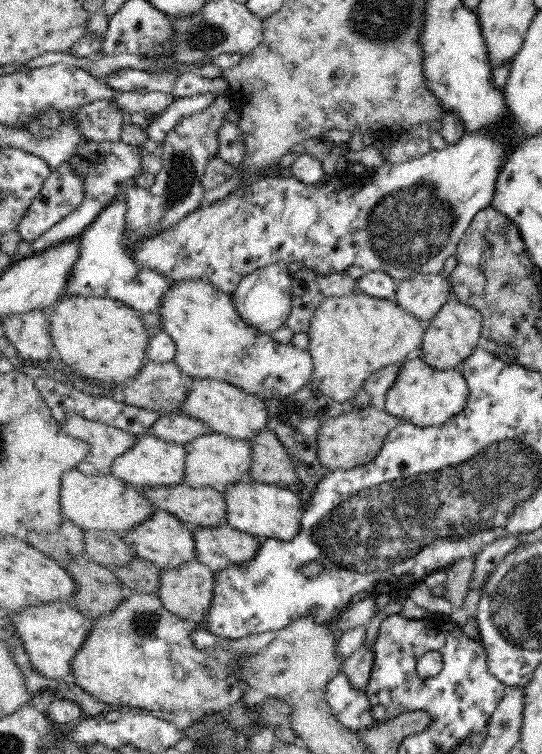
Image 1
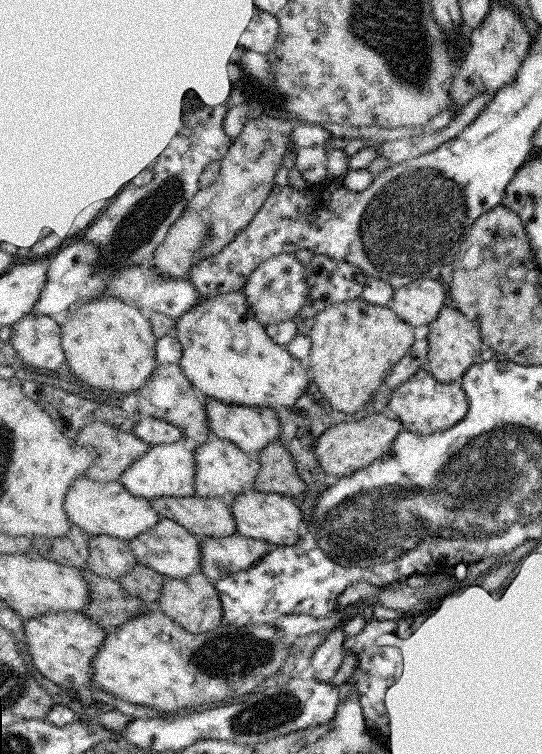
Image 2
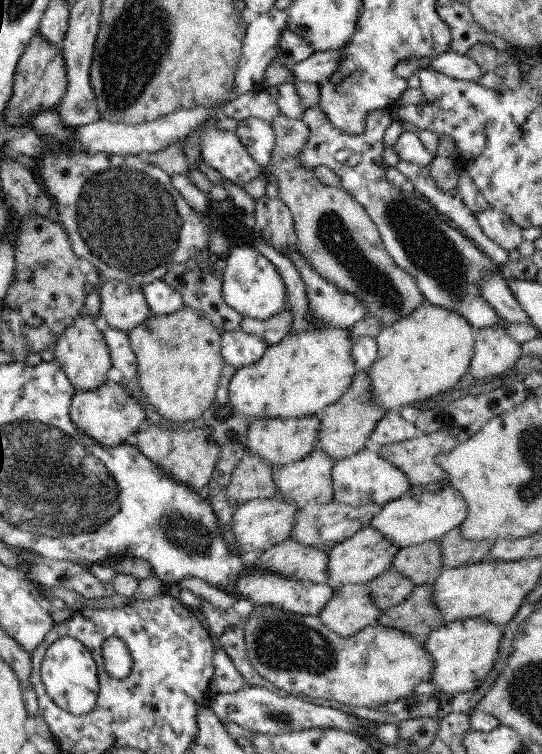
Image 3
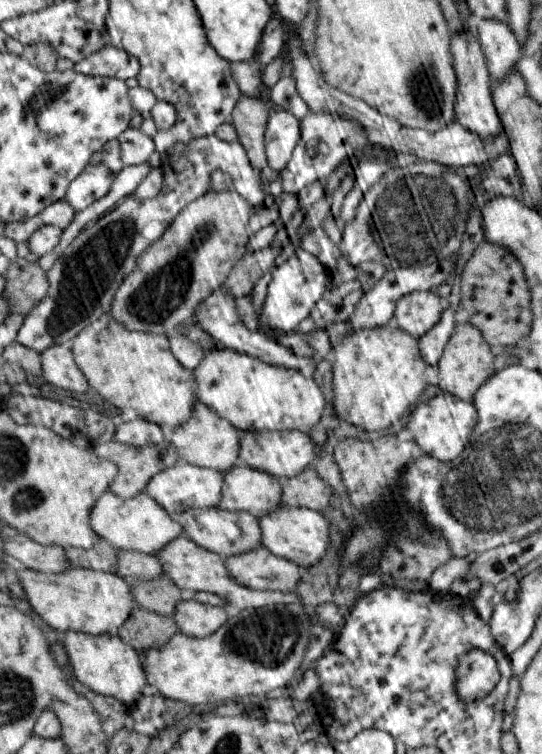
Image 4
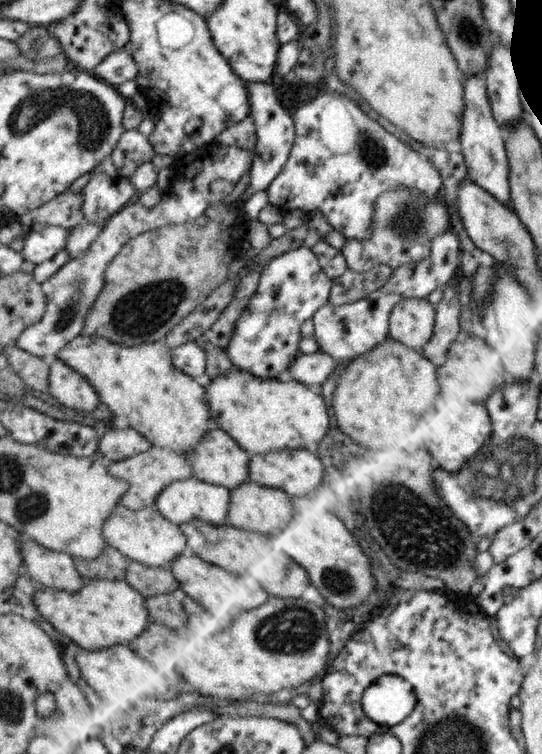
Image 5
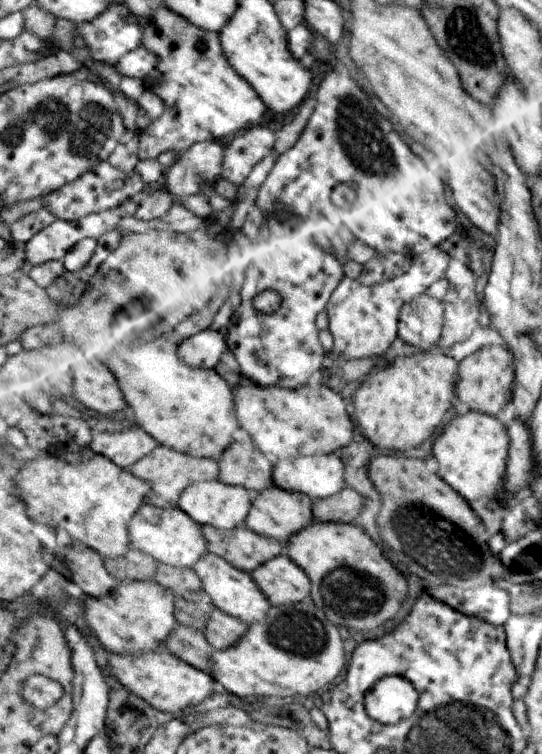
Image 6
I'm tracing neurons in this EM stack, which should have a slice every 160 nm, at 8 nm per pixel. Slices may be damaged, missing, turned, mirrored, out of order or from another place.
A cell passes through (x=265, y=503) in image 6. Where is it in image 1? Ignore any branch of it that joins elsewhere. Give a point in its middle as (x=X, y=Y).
(x=217, y=461)

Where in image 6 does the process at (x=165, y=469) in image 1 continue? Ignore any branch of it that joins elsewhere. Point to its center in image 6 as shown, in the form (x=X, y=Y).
(x=210, y=503)

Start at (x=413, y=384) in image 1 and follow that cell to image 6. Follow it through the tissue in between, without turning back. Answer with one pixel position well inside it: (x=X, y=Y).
(x=471, y=453)

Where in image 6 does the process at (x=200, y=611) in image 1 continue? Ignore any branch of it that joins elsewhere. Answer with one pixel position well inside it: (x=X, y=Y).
(x=223, y=630)

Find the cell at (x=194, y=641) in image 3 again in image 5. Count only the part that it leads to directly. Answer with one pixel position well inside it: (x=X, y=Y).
(x=457, y=740)

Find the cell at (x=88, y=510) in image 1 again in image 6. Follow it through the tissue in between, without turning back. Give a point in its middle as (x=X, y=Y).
(x=170, y=535)

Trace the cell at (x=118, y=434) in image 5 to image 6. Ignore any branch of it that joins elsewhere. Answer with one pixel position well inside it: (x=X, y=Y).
(x=128, y=448)

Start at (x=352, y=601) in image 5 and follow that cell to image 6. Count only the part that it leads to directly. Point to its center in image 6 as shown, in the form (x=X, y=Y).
(x=353, y=581)

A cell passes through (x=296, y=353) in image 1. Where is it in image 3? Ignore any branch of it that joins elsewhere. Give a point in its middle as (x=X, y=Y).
(x=310, y=366)

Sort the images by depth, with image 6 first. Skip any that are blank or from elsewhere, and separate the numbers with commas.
6, 5, 4, 3, 2, 1

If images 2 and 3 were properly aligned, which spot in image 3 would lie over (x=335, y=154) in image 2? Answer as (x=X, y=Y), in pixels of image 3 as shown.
(x=206, y=154)

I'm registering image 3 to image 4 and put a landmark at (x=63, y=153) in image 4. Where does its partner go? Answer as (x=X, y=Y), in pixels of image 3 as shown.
(x=478, y=153)

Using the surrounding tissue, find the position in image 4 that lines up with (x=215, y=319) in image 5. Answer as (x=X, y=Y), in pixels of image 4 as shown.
(x=219, y=315)

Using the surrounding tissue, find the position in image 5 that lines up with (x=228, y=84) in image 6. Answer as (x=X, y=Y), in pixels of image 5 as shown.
(x=230, y=85)

